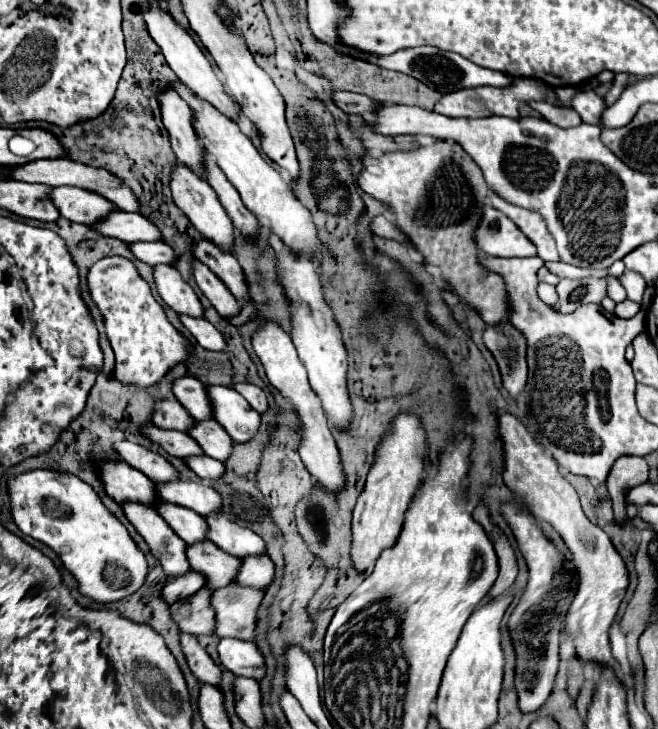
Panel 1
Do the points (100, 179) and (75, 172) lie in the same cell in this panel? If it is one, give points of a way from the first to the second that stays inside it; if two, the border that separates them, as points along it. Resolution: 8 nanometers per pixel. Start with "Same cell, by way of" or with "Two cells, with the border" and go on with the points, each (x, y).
Same cell, by way of (88, 174)

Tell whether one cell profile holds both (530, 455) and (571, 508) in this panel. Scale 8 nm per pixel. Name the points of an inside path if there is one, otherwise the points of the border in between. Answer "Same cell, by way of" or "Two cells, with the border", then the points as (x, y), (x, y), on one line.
Same cell, by way of (544, 482)

